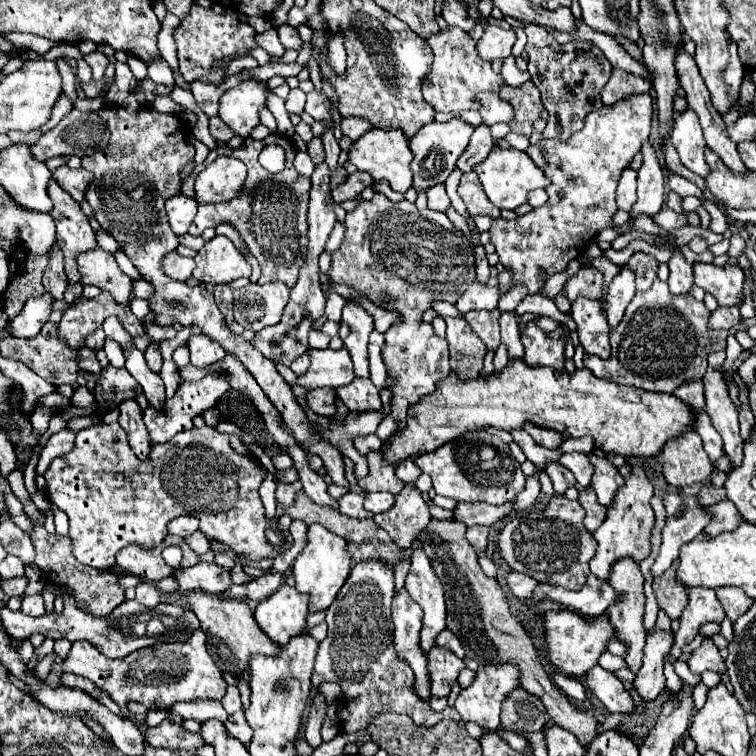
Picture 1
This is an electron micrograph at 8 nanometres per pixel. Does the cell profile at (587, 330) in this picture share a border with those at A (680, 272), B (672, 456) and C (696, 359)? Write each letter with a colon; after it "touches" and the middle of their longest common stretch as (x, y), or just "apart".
A: apart
B: apart
C: touches (610, 349)

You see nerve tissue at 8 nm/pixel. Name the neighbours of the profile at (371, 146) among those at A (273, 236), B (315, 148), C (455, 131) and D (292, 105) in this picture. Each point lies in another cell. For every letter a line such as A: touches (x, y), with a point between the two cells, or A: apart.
A: apart
B: apart
C: touches (411, 162)
D: apart

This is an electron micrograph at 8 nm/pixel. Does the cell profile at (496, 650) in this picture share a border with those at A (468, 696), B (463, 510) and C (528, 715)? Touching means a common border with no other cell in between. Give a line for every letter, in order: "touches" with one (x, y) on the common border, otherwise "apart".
A: touches (508, 662)
B: touches (461, 521)
C: touches (538, 698)

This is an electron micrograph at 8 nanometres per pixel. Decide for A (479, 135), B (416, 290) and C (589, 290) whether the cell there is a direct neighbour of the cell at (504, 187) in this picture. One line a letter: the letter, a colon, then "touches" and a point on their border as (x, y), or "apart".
A: touches (484, 159)
B: apart
C: apart

